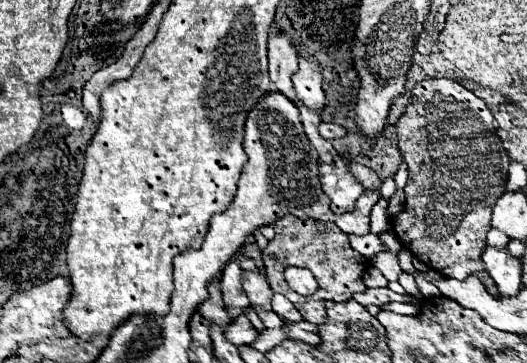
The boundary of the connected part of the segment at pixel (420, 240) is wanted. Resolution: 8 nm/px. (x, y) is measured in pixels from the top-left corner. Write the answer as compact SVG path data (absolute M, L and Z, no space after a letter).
M440 78L418 82L412 90L410 102L406 106L404 116L396 124L398 150L402 160L408 166L408 182L404 186L406 204L404 210L392 220L392 230L404 248L408 248L420 262L428 268L438 270L442 276L466 280L468 276L478 276L482 284L498 298L496 286L488 274L484 274L484 266L480 254L486 248L486 234L490 230L490 214L492 206L504 194L508 180L508 152L502 148L502 140L494 130L494 116L490 108L462 84Z

